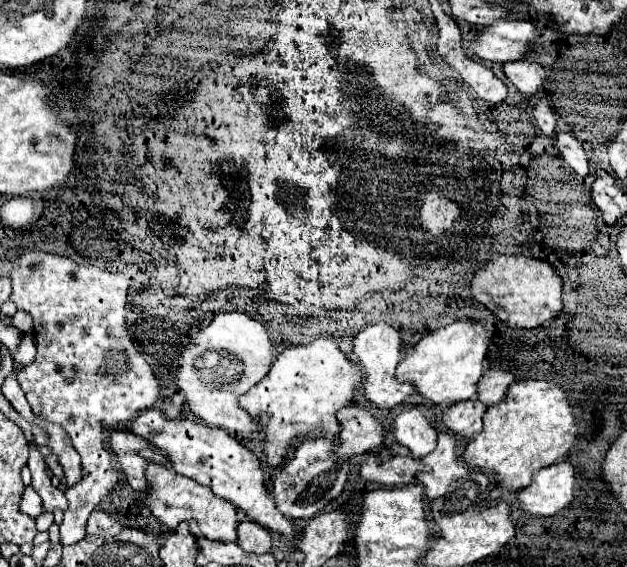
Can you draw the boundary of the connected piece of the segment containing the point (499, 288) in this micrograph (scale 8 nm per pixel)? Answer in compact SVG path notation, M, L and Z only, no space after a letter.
M501 255L477 269L471 281L471 293L477 303L495 313L505 325L517 329L535 329L563 309L563 281L553 267L541 259L525 255Z

